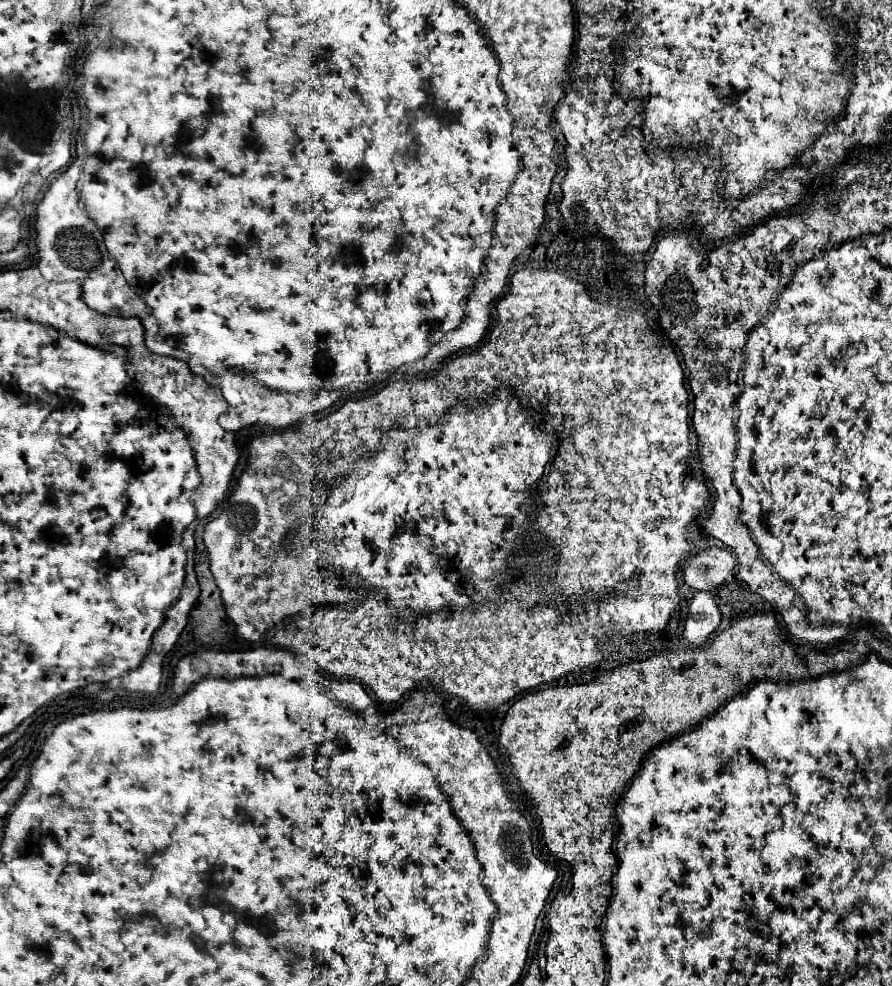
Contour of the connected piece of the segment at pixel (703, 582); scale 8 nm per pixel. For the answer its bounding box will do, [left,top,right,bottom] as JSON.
[684,548,736,590]

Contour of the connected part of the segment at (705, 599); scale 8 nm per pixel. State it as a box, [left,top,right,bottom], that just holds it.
[684,592,720,646]

